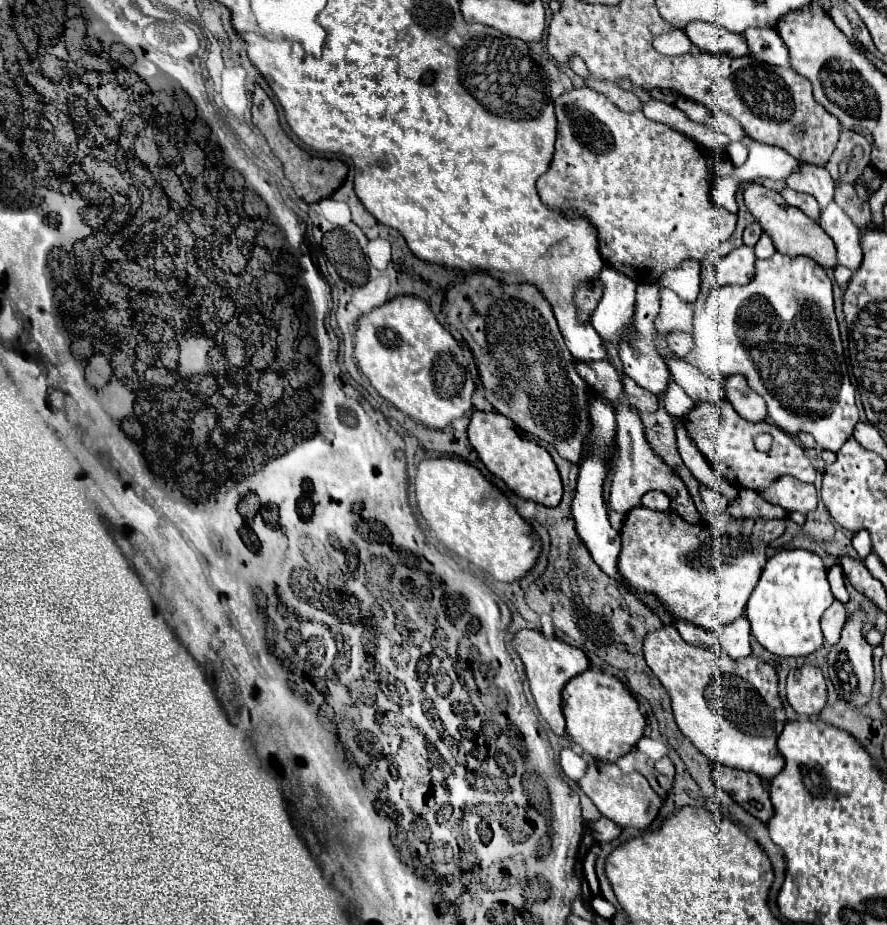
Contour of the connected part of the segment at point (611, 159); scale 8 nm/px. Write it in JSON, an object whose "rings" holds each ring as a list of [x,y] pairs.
{"rings":[[[591,88],[565,92],[555,100],[557,138],[551,168],[537,180],[541,200],[551,208],[583,212],[599,232],[603,262],[635,282],[655,282],[667,268],[685,258],[703,260],[719,242],[729,240],[735,216],[713,204],[711,172],[705,150],[667,124],[649,120],[643,112],[621,112],[607,96]]]}

